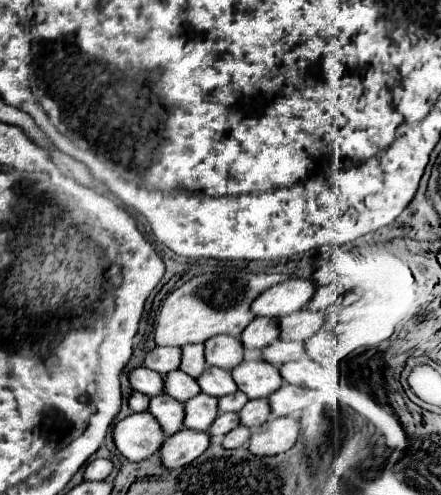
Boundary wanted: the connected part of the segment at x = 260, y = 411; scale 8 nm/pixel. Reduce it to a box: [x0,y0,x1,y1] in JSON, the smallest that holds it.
[238,399,270,429]

